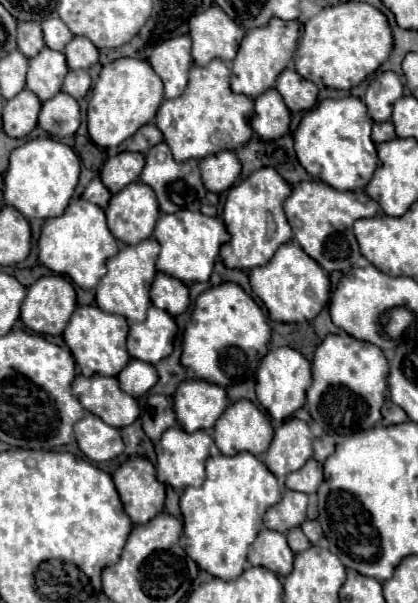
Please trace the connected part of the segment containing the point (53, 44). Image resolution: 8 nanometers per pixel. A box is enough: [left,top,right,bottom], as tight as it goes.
[42,16,74,52]

